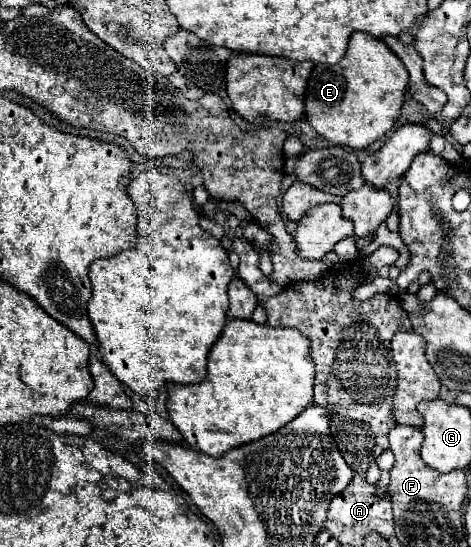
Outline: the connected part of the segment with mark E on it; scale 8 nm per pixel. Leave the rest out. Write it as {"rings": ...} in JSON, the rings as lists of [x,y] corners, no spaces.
{"rings":[[[354,32],[338,64],[316,64],[306,86],[304,114],[310,126],[334,144],[366,148],[382,138],[398,120],[408,86],[408,70],[400,58],[366,32]]]}

